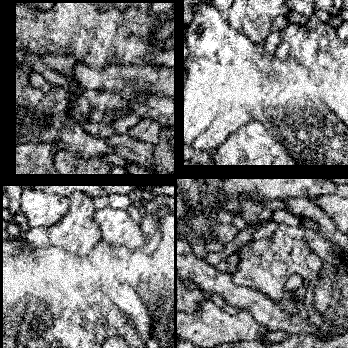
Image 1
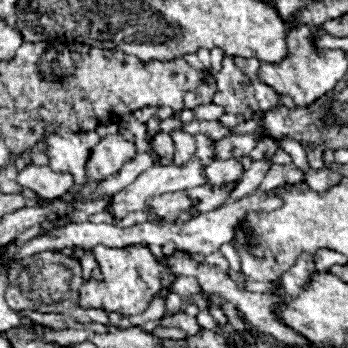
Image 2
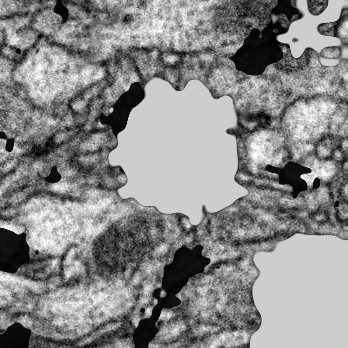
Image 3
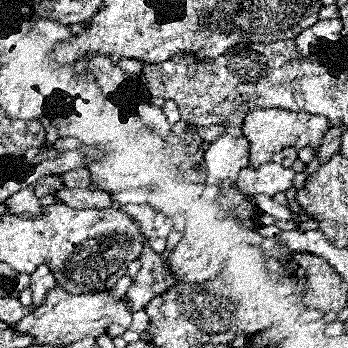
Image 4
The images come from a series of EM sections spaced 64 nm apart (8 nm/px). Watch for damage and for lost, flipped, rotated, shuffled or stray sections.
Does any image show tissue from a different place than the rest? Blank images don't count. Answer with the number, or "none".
none

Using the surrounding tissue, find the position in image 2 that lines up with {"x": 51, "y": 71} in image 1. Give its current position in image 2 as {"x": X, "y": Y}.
{"x": 333, "y": 173}

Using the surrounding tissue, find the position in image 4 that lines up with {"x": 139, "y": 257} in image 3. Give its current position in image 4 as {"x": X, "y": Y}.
{"x": 108, "y": 277}

